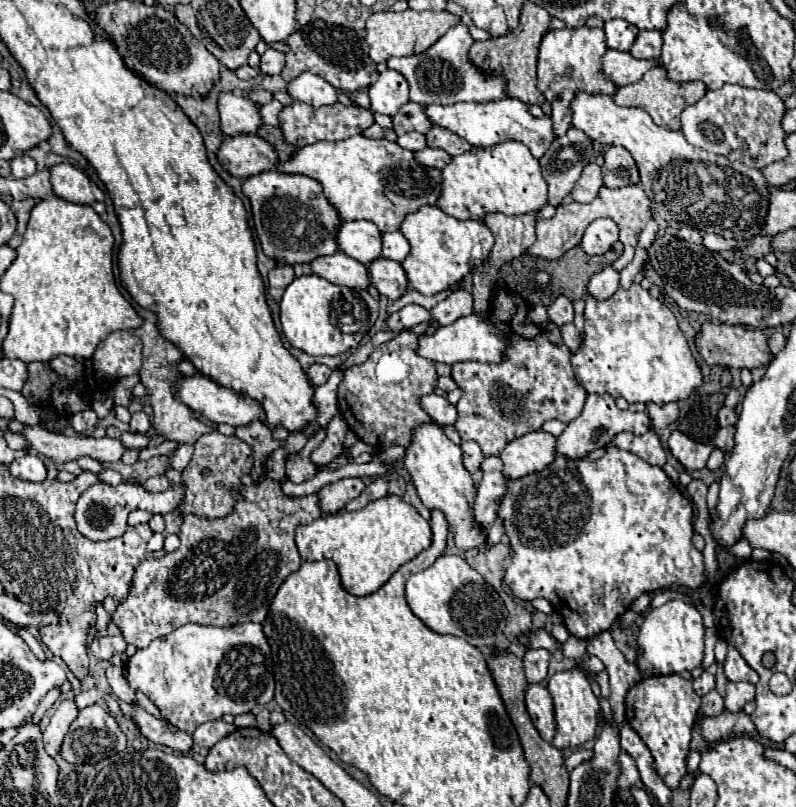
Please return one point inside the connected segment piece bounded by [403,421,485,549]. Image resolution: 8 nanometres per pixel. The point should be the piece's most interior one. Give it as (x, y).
(433, 462)

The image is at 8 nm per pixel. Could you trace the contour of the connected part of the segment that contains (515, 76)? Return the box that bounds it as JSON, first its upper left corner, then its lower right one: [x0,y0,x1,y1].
[469,1,551,105]

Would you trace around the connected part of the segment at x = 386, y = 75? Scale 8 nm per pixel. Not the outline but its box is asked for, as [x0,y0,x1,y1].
[367,69,409,117]

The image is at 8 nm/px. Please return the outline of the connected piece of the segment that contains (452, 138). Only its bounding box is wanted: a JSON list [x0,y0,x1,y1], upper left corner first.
[427,127,471,157]

